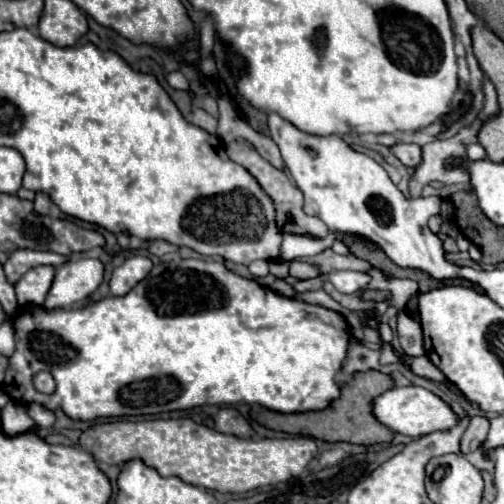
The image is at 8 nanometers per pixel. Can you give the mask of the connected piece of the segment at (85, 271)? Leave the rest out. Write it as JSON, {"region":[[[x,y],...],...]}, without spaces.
{"region":[[[71,255],[65,264],[57,266],[55,280],[43,308],[67,308],[75,302],[81,302],[99,288],[101,280],[101,260]]]}

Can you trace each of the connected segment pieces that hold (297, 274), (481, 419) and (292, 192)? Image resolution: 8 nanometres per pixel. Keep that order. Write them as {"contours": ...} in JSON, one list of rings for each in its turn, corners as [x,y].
{"contours":[[[[291,262],[291,276],[295,280],[309,280],[315,274],[315,272],[309,272],[309,268],[313,268],[313,266],[305,264],[305,262]]],[[[471,416],[471,422],[469,422],[469,428],[465,430],[463,434],[463,440],[461,440],[461,452],[473,452],[481,442],[485,442],[487,438],[487,432],[489,432],[489,418],[487,416]]],[[[229,142],[229,144],[227,144],[227,156],[229,156],[233,162],[241,164],[241,166],[259,182],[259,186],[263,188],[263,192],[273,200],[275,212],[277,212],[277,226],[279,226],[281,232],[305,234],[305,236],[311,236],[311,238],[325,238],[325,236],[327,236],[325,224],[321,224],[321,220],[317,220],[315,216],[307,216],[307,214],[303,212],[303,208],[301,208],[301,206],[303,206],[303,196],[301,196],[299,188],[291,182],[291,178],[289,178],[285,172],[273,168],[265,158],[261,158],[259,152],[257,152],[253,146],[249,146],[249,144],[245,144],[245,142]]]]}

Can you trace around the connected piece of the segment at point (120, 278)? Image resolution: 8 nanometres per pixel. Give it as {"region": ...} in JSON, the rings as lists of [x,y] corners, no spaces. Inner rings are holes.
{"region":[[[131,256],[127,258],[121,266],[113,270],[111,276],[111,294],[113,296],[123,296],[129,292],[137,282],[141,282],[149,270],[153,268],[153,262],[145,256]]]}

